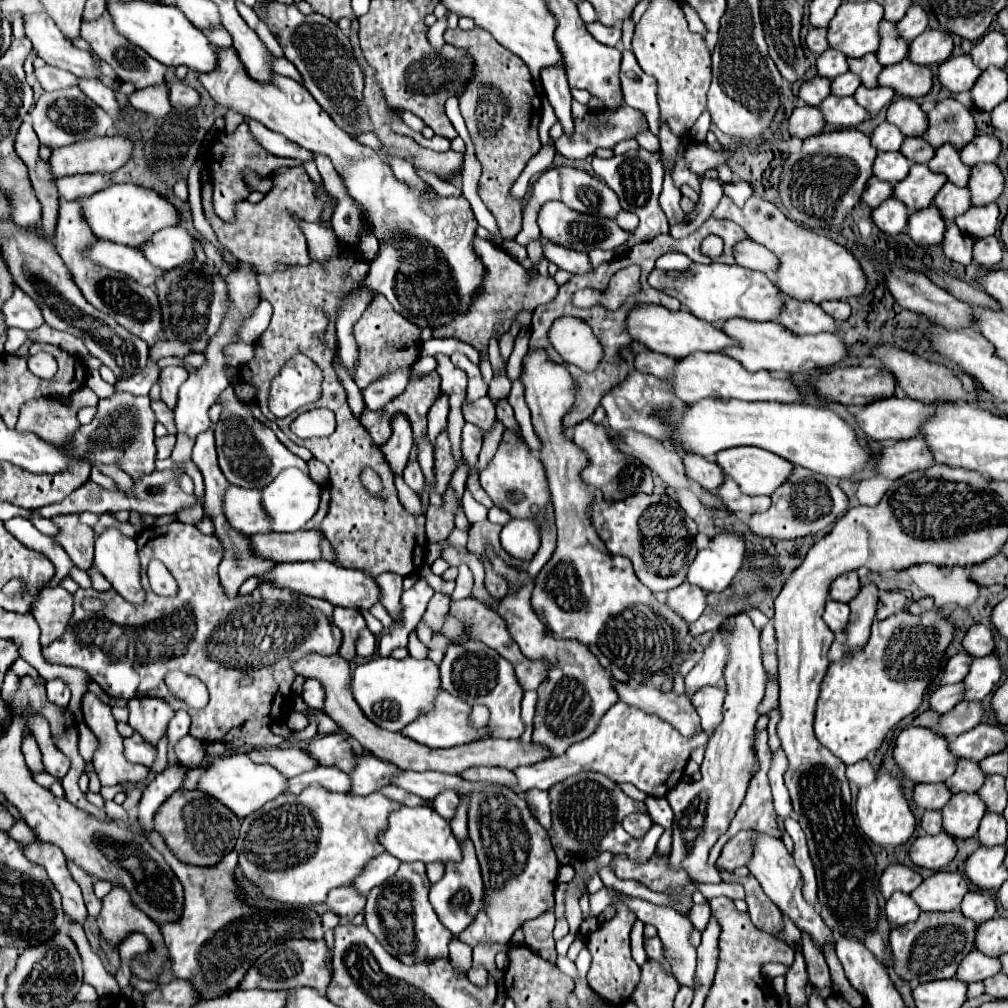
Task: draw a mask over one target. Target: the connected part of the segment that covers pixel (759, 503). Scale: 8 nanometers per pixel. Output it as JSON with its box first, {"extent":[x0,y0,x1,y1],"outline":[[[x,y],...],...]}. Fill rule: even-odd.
{"extent":[713,475,771,513],"outline":[[[725,475],[723,483],[713,491],[713,495],[719,495],[723,507],[727,507],[731,513],[757,513],[757,511],[767,511],[769,505],[771,505],[771,499],[765,497],[765,495],[759,495],[759,497],[749,497],[749,495],[743,495],[737,487],[737,483]]]}

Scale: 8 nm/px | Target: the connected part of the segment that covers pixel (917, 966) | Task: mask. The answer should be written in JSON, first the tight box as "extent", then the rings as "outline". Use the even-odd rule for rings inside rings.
{"extent":[889,911,977,983],"outline":[[[923,911],[915,923],[907,923],[907,927],[895,927],[891,931],[889,943],[893,951],[895,973],[905,981],[915,979],[915,983],[955,977],[961,959],[975,949],[975,933],[977,923],[971,923],[971,919],[967,919],[961,911]]]}

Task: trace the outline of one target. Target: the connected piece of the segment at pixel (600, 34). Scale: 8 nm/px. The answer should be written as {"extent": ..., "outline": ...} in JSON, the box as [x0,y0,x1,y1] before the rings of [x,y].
{"extent":[587,21,621,47],"outline":[[[599,21],[587,25],[587,31],[603,45],[611,45],[611,47],[619,47],[621,45],[621,29],[619,27],[605,27]]]}

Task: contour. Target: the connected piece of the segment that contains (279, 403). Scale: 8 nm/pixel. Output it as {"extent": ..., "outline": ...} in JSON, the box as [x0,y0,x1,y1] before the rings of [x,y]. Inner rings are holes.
{"extent":[269,353,323,417],"outline":[[[298,353],[279,369],[269,389],[269,409],[275,417],[287,417],[303,405],[309,405],[321,395],[323,373],[319,367]]]}

